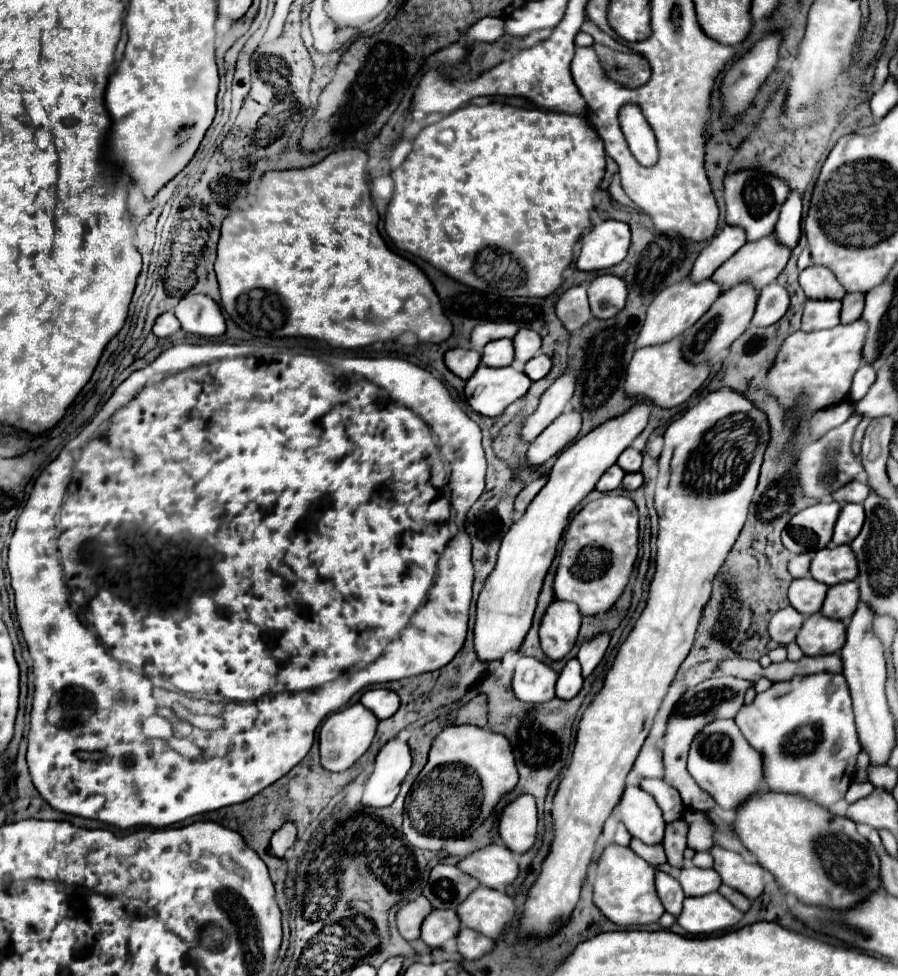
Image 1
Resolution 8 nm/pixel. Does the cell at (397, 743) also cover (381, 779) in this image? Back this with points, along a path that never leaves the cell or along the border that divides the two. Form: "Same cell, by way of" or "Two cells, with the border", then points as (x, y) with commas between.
Same cell, by way of (393, 761)

